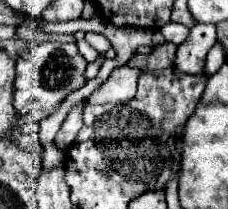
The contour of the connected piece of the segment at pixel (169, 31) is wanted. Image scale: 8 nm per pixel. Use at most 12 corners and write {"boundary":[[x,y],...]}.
{"boundary":[[166,24],[164,38],[176,46],[186,42],[186,26]]}

